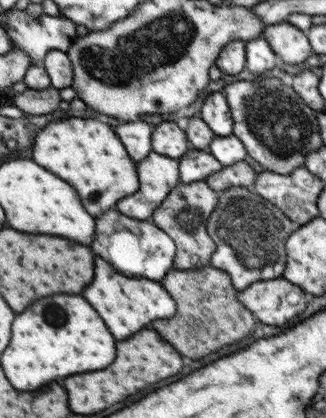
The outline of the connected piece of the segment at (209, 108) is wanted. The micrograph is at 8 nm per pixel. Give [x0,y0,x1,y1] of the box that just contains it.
[201,91,233,136]

